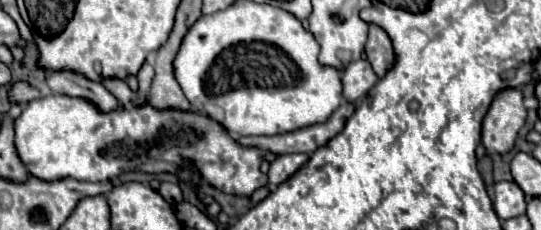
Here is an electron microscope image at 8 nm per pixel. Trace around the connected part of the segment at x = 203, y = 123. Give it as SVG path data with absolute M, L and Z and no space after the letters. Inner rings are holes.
M50 94L38 100L32 100L22 108L22 114L16 118L16 148L26 164L28 172L40 180L58 180L72 176L76 180L88 182L106 182L116 178L122 172L146 172L146 174L182 174L188 164L192 164L190 174L202 178L202 182L214 186L232 196L250 196L254 190L268 186L268 176L260 172L262 150L252 146L242 146L238 140L210 116L166 108L158 110L146 102L144 106L130 106L112 112L102 112L94 102L86 98L72 98L64 94Z

